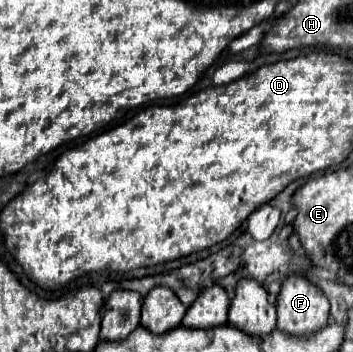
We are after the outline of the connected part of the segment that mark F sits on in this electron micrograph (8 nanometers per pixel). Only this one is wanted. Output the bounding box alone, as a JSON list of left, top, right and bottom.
[276,273,328,335]

